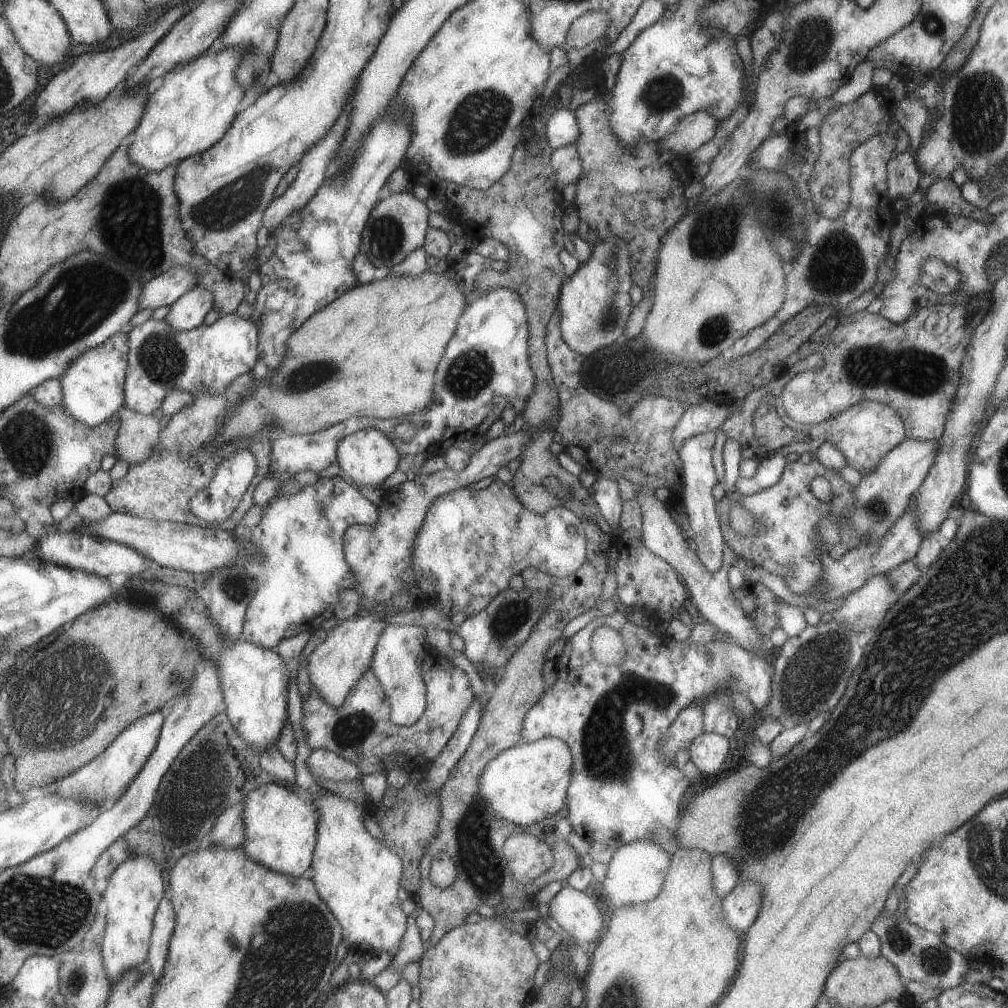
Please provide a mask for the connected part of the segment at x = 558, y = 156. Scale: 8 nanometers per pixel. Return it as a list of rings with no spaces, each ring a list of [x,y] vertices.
[[[575,144],[552,149],[550,164],[559,189],[571,183],[582,173],[582,166]]]

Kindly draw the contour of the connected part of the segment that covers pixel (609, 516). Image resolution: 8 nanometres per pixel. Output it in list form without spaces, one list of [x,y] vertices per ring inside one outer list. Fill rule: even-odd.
[[[595,478],[590,490],[603,518],[613,531],[616,530],[622,513],[621,492],[619,492],[618,483],[611,479]]]

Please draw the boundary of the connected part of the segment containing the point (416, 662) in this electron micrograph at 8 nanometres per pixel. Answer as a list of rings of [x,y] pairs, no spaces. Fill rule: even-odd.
[[[385,625],[377,640],[377,645],[370,663],[375,678],[381,684],[390,707],[390,722],[393,725],[410,726],[423,713],[426,704],[426,686],[421,678],[421,662],[428,657],[425,653],[426,633],[424,628],[415,625]]]

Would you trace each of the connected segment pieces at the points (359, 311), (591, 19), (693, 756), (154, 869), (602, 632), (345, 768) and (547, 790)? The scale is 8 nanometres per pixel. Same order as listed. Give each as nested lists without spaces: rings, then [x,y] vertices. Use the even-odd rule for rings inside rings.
[[[427,270],[423,274],[416,277],[391,277],[386,276],[379,281],[371,281],[367,284],[356,284],[352,289],[341,293],[335,300],[332,300],[327,306],[321,310],[314,312],[305,322],[302,322],[286,340],[285,354],[282,361],[276,369],[269,369],[265,374],[265,378],[252,380],[252,387],[246,388],[247,392],[237,404],[230,406],[226,413],[222,416],[222,425],[218,437],[215,437],[216,446],[230,443],[236,439],[244,439],[257,434],[263,427],[269,426],[269,423],[277,425],[284,432],[290,435],[306,435],[320,431],[334,424],[337,424],[349,417],[369,417],[372,419],[401,419],[402,416],[411,416],[420,410],[425,410],[432,401],[433,396],[433,375],[445,350],[445,345],[452,338],[459,315],[466,307],[466,294],[470,293],[465,284],[456,278],[452,278],[451,274],[436,274]]]
[[[601,10],[581,14],[569,25],[562,48],[565,51],[571,48],[583,48],[593,40],[603,37],[607,30],[607,24],[609,24],[607,14],[603,14]]]
[[[702,733],[693,738],[689,758],[703,776],[715,774],[729,752],[728,740],[714,733]]]
[[[130,854],[107,878],[107,886],[102,893],[107,907],[106,924],[99,952],[110,986],[121,980],[121,974],[147,960],[153,918],[161,898],[166,895],[165,886],[159,864],[147,854]]]
[[[599,626],[590,637],[592,658],[604,666],[623,662],[623,642],[619,632]]]
[[[312,749],[305,760],[307,770],[318,780],[360,780],[360,768],[323,749]]]
[[[545,736],[503,750],[487,762],[479,774],[477,788],[495,818],[503,818],[503,821],[511,822],[524,831],[531,824],[550,818],[565,804],[571,768],[567,744],[559,738]]]

